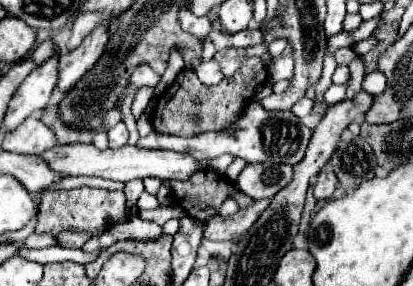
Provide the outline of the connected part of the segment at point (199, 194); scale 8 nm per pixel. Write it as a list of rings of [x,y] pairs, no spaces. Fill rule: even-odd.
[[[198,171],[187,181],[169,181],[169,187],[187,215],[199,221],[207,221],[211,215],[217,215],[227,197],[233,197],[239,207],[247,207],[247,203],[251,203],[251,199],[237,191],[229,179],[221,179],[212,171]],[[215,182],[217,185],[213,185]]]

